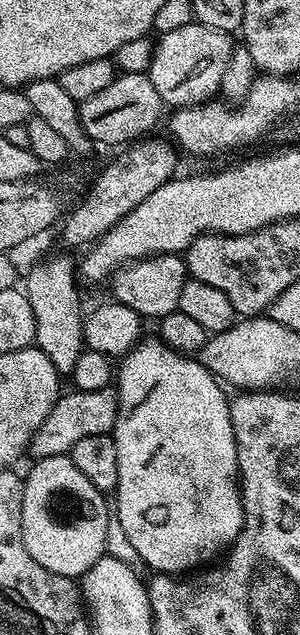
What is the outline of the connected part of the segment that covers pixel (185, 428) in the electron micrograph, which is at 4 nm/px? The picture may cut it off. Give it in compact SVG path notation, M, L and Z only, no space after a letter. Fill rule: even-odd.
M141 339L130 351L120 358L119 364L115 369L115 392L117 394L117 418L113 424L112 439L115 443L115 455L119 455L119 483L115 490L115 498L117 497L117 508L115 505L115 514L117 515L119 522L123 525L123 531L131 541L135 550L138 551L138 555L141 557L142 562L147 566L150 565L150 570L159 573L168 573L170 575L185 575L190 571L196 570L198 567L204 566L206 563L212 562L217 552L220 554L226 547L232 545L234 539L239 535L239 531L243 527L243 507L241 506L241 490L239 488L239 474L237 472L237 444L235 443L235 435L233 434L233 428L231 427L231 415L229 414L229 402L230 398L225 397L222 382L214 377L213 373L207 369L207 367L200 364L198 358L193 355L186 355L184 353L177 353L171 347L167 347L159 339L152 339L153 341L147 341L147 339Z

